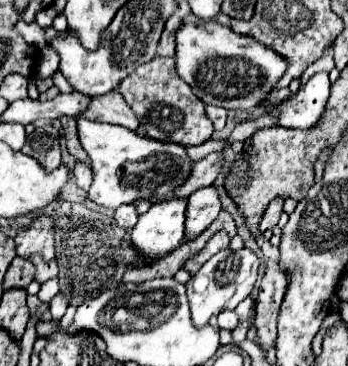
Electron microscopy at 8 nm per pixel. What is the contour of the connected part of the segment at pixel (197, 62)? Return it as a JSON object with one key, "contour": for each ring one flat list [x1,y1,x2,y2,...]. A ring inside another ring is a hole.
{"contour":[[185,22,177,32,175,60,179,76,193,88,197,98,205,104,235,112,253,112,261,106,289,66,281,54,261,46,261,42,255,42,249,34,237,34,217,22]]}

